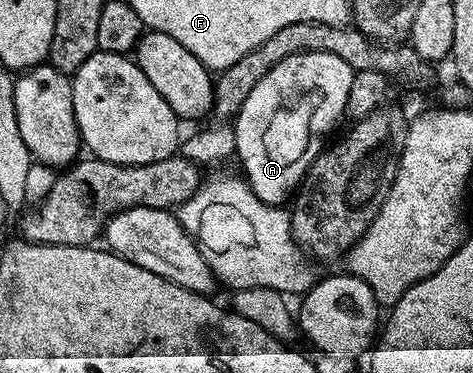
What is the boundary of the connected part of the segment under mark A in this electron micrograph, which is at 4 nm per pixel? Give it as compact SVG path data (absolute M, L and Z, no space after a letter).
M302 52L286 56L246 96L240 113L234 119L236 131L235 157L240 157L243 177L258 200L267 206L279 206L293 197L294 191L303 182L310 164L314 164L320 151L325 149L324 137L345 117L354 71L334 52Z

